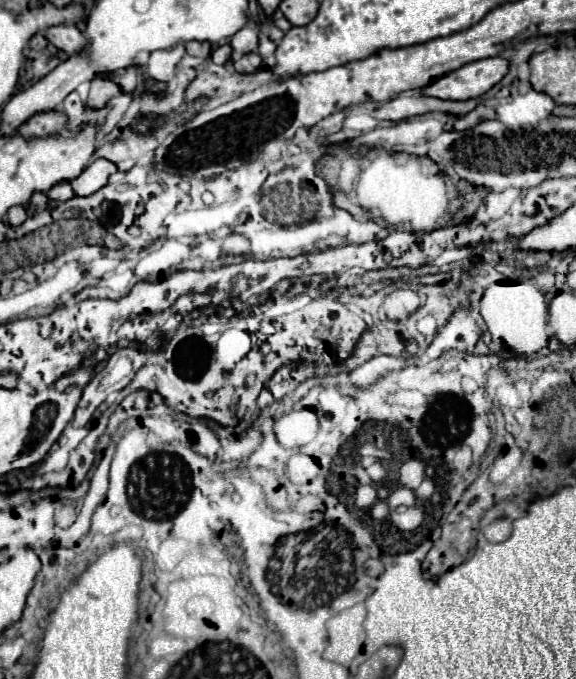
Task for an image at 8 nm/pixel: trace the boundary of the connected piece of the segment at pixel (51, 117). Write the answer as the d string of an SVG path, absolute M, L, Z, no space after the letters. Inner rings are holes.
M47 112L47 114L35 114L31 116L19 130L17 134L29 138L29 136L49 136L57 134L65 128L65 116L59 112Z

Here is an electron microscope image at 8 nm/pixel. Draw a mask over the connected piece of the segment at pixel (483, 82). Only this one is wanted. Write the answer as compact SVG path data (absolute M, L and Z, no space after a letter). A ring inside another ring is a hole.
M501 56L469 62L459 70L451 70L451 74L443 74L443 78L435 78L431 86L425 86L419 92L425 96L443 98L443 100L477 98L507 74L507 66L509 62Z

